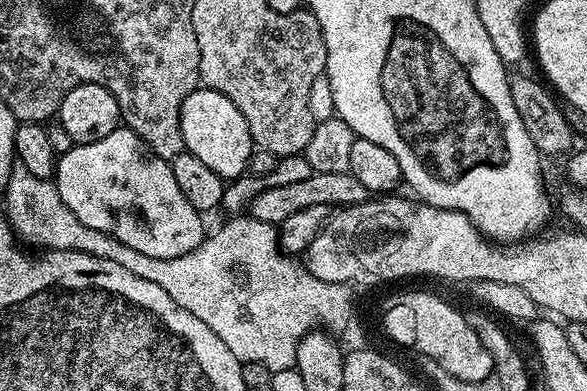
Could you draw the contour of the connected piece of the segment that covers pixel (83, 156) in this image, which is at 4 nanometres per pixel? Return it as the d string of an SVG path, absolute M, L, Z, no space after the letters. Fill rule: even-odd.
M120 126L115 132L108 134L108 138L100 138L100 142L74 144L66 153L63 151L58 157L56 183L60 198L64 198L64 206L68 206L68 210L72 210L72 214L76 214L76 218L80 218L80 222L84 222L84 226L92 226L92 230L101 232L103 236L116 238L124 246L132 246L132 250L136 250L140 254L148 254L148 258L171 260L177 256L183 256L198 247L204 239L204 231L202 232L203 217L192 206L192 202L188 202L188 198L184 198L180 186L176 186L176 174L172 174L170 161L160 158L152 152L133 130L125 126Z

